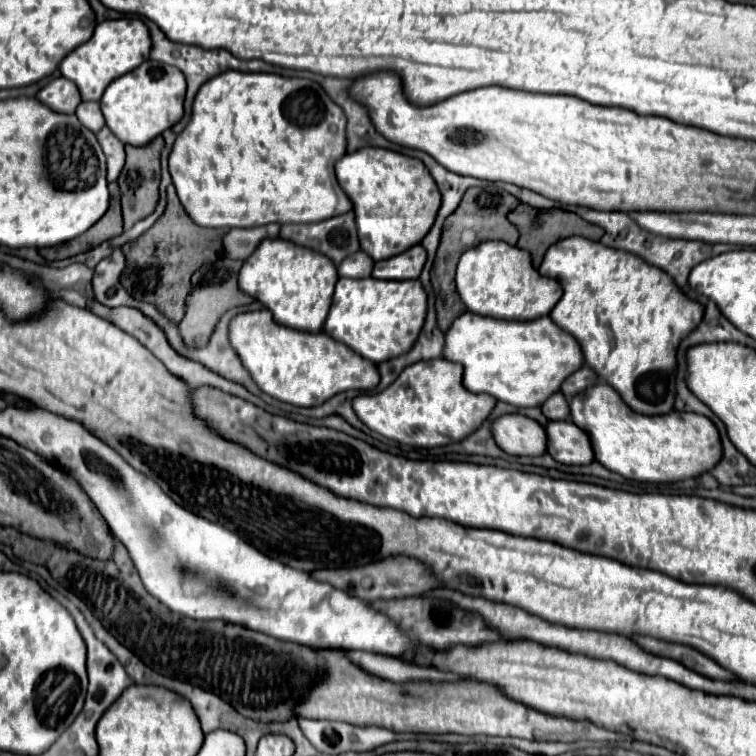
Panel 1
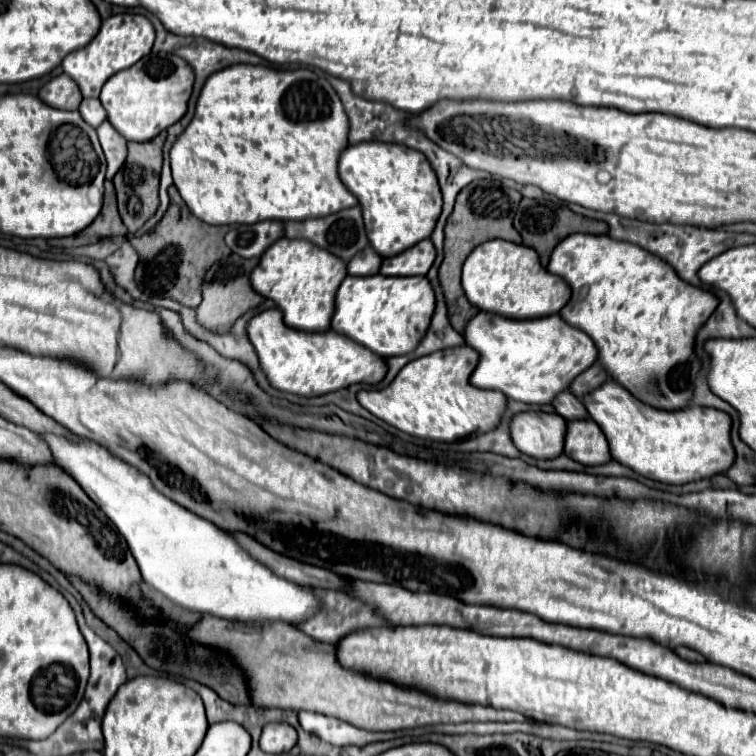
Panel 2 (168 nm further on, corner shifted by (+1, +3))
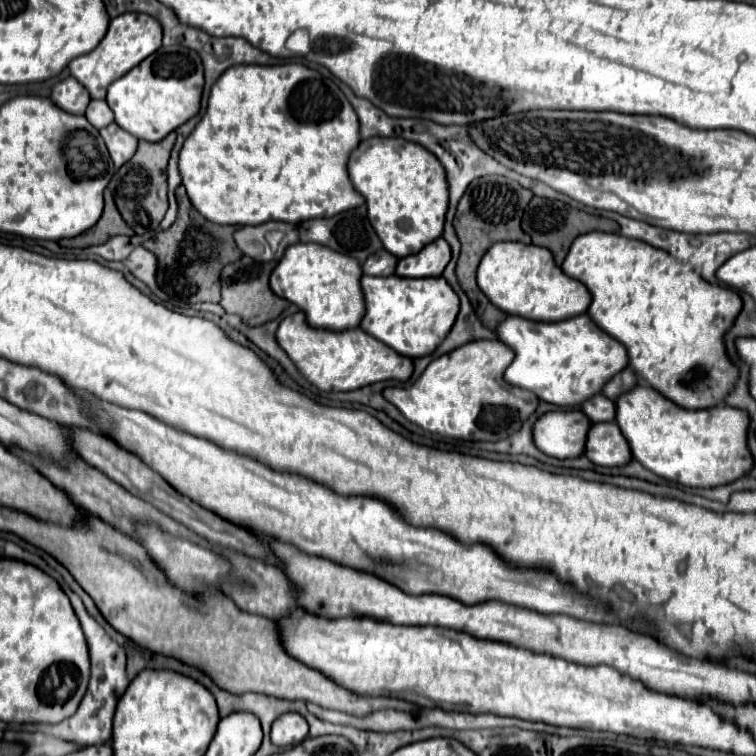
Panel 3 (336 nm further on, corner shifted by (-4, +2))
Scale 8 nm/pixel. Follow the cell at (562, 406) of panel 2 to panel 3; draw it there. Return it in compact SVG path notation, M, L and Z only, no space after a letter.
M595 394L581 404L581 410L591 422L611 422L615 418L615 402L603 394Z

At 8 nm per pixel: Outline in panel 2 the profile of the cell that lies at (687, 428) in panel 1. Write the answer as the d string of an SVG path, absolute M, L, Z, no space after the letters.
M606 381L602 387L582 397L582 401L586 403L590 419L602 427L610 443L612 459L648 479L684 485L726 473L736 459L730 441L732 417L724 411L700 405L678 411L654 409L640 403L640 399L634 399L634 395L616 381Z

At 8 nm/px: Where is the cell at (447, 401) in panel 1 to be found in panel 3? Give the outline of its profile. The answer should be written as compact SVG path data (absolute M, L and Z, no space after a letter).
M475 340L435 358L409 388L385 388L383 398L391 402L409 422L419 428L463 440L503 440L521 428L535 412L535 394L503 382L503 370L513 352L499 340Z

